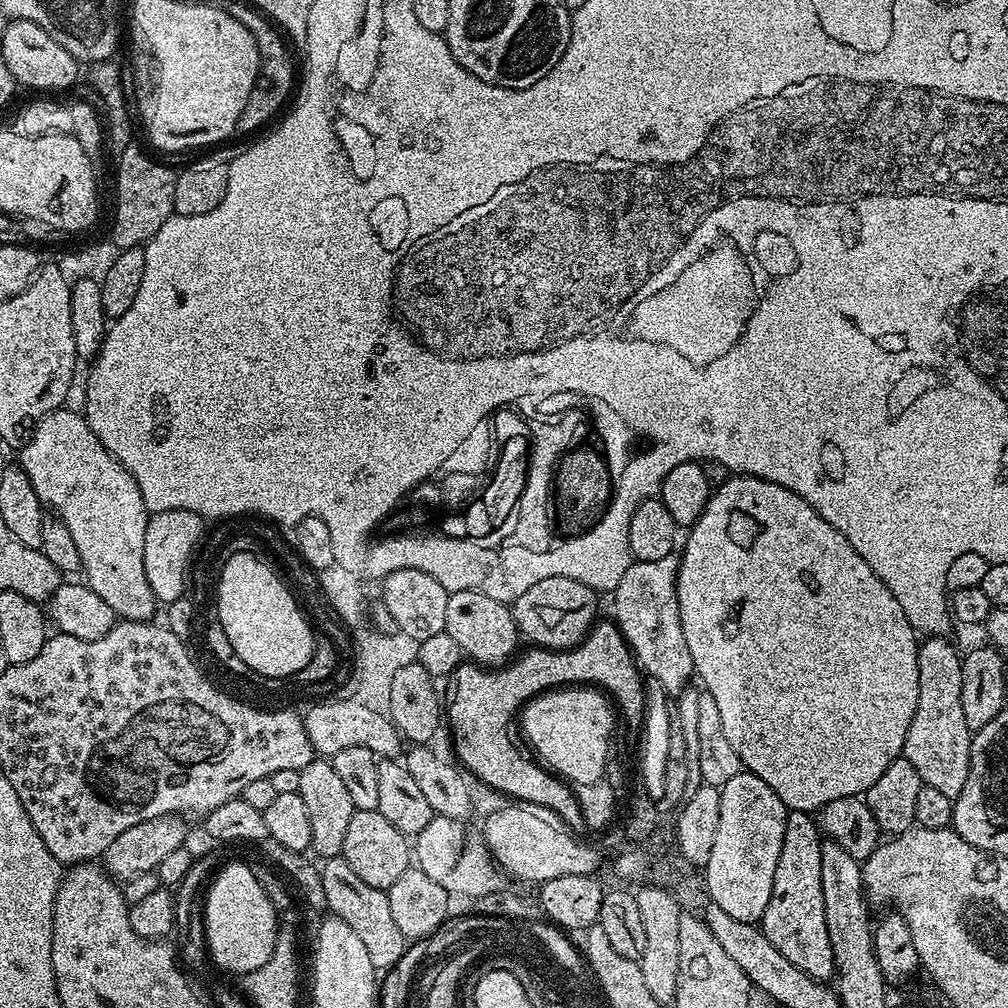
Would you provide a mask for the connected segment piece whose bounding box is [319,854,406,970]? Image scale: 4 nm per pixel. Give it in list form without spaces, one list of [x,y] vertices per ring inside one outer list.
[[[342,854],[327,857],[319,865],[319,872],[323,893],[326,894],[328,903],[327,911],[335,919],[346,922],[346,926],[350,926],[350,930],[354,930],[354,934],[358,934],[358,939],[366,943],[366,954],[370,954],[370,962],[376,969],[393,968],[398,962],[398,958],[402,958],[406,947],[406,937],[394,923],[387,891],[369,886],[364,879],[358,878],[358,874],[354,874],[350,862],[346,862],[346,858]]]

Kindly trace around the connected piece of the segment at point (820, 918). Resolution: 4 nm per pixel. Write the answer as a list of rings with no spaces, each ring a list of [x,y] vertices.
[[[789,811],[786,834],[782,834],[782,854],[778,854],[778,870],[774,870],[774,890],[770,890],[770,902],[766,902],[764,916],[758,924],[775,949],[798,970],[802,970],[802,974],[821,982],[831,981],[831,976],[833,979],[836,963],[826,930],[822,902],[822,833],[817,821],[807,812]]]

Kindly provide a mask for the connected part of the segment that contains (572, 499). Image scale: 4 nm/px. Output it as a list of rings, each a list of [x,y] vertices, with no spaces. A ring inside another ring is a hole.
[[[582,440],[574,446],[576,454],[570,456],[562,468],[560,476],[560,520],[558,526],[569,543],[583,541],[584,536],[592,535],[601,524],[608,520],[609,513],[613,512],[615,499],[610,490],[610,478],[604,462],[598,458],[596,450],[586,446]]]

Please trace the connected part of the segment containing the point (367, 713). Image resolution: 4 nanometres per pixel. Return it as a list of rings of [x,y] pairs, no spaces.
[[[334,698],[324,700],[303,713],[306,726],[306,738],[310,738],[313,753],[330,758],[338,750],[347,750],[350,746],[366,746],[378,758],[396,758],[401,755],[402,737],[387,715],[369,707],[358,706],[350,700]]]

